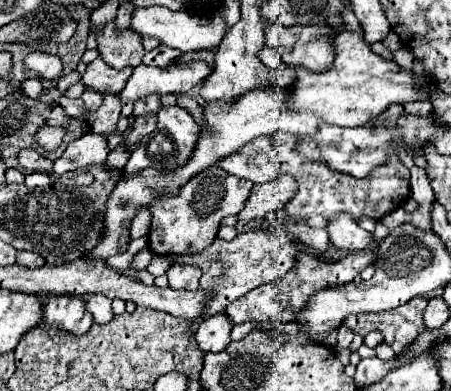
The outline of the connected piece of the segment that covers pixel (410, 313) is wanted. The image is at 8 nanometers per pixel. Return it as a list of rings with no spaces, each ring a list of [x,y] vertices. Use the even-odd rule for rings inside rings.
[[[418,297],[402,307],[380,311],[380,313],[362,313],[358,315],[358,325],[354,329],[356,335],[366,335],[370,331],[380,331],[386,343],[394,349],[396,355],[408,351],[408,347],[416,341],[420,331],[424,329],[422,313],[428,305],[428,299]]]

